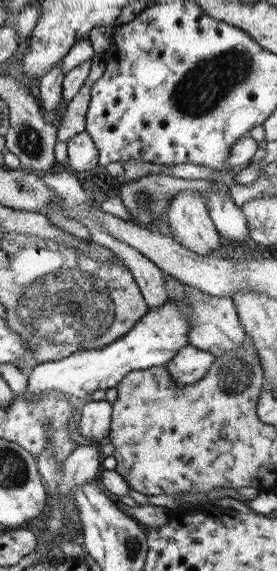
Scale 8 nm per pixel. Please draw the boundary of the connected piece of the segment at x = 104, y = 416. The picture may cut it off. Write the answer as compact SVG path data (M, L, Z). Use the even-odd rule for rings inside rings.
M106 400L88 401L76 414L73 423L76 437L81 442L98 441L110 429L112 404Z

